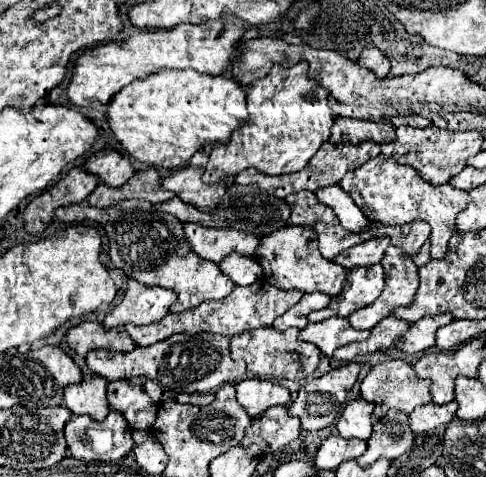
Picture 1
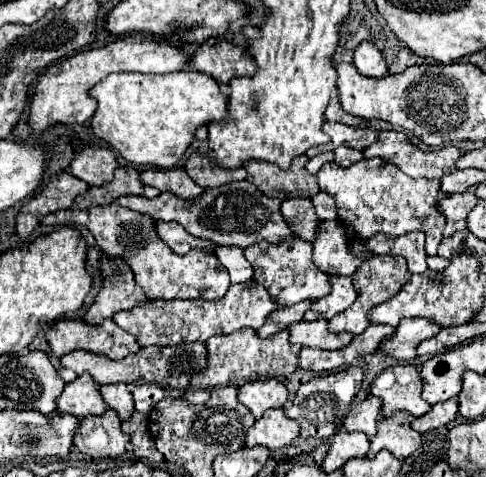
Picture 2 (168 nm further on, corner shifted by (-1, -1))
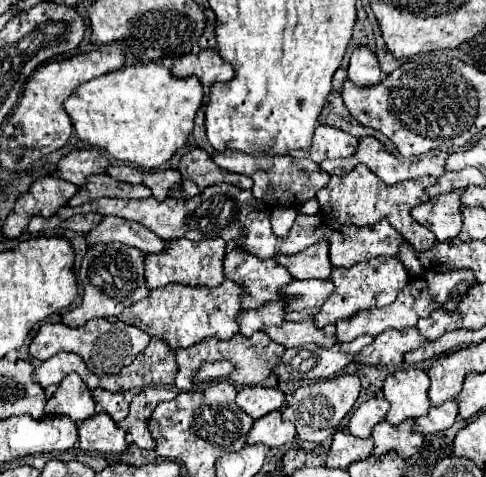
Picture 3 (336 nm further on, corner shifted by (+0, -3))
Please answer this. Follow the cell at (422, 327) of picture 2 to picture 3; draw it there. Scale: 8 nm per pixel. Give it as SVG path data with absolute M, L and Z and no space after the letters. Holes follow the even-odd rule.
M404 328L404 330L384 330L374 342L362 348L356 356L360 364L386 364L386 366L400 366L404 362L404 354L408 350L420 348L428 340L418 332L418 328Z

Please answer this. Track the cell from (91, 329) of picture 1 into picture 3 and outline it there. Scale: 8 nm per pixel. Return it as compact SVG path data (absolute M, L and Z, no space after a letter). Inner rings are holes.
M106 318L90 320L88 324L80 328L68 328L62 322L56 322L56 324L46 322L40 326L38 334L34 336L30 344L30 354L32 358L48 360L58 352L74 352L84 358L84 362L94 374L102 376L102 374L118 374L124 366L132 364L134 358L148 346L148 340L150 336L142 332L140 328L124 324L124 322L110 322Z

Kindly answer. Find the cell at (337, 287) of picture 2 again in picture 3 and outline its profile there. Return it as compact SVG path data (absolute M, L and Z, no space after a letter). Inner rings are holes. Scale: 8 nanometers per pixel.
M294 280L288 288L284 288L284 294L298 296L288 302L288 320L300 322L316 316L332 292L334 284L330 280Z

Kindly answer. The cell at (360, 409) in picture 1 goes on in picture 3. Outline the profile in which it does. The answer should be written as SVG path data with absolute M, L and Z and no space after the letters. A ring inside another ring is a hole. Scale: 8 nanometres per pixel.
M370 398L350 418L348 432L356 438L368 438L372 428L384 420L390 404L384 398Z

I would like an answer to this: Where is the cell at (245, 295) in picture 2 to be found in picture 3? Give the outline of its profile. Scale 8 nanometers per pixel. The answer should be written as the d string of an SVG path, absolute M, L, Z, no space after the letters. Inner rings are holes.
M224 280L220 288L184 288L178 284L168 284L168 288L152 290L148 298L136 302L132 308L126 308L118 316L118 320L142 328L152 338L164 340L172 350L192 348L206 338L230 340L234 334L240 332L236 318L244 310L244 294L244 286L232 280Z

